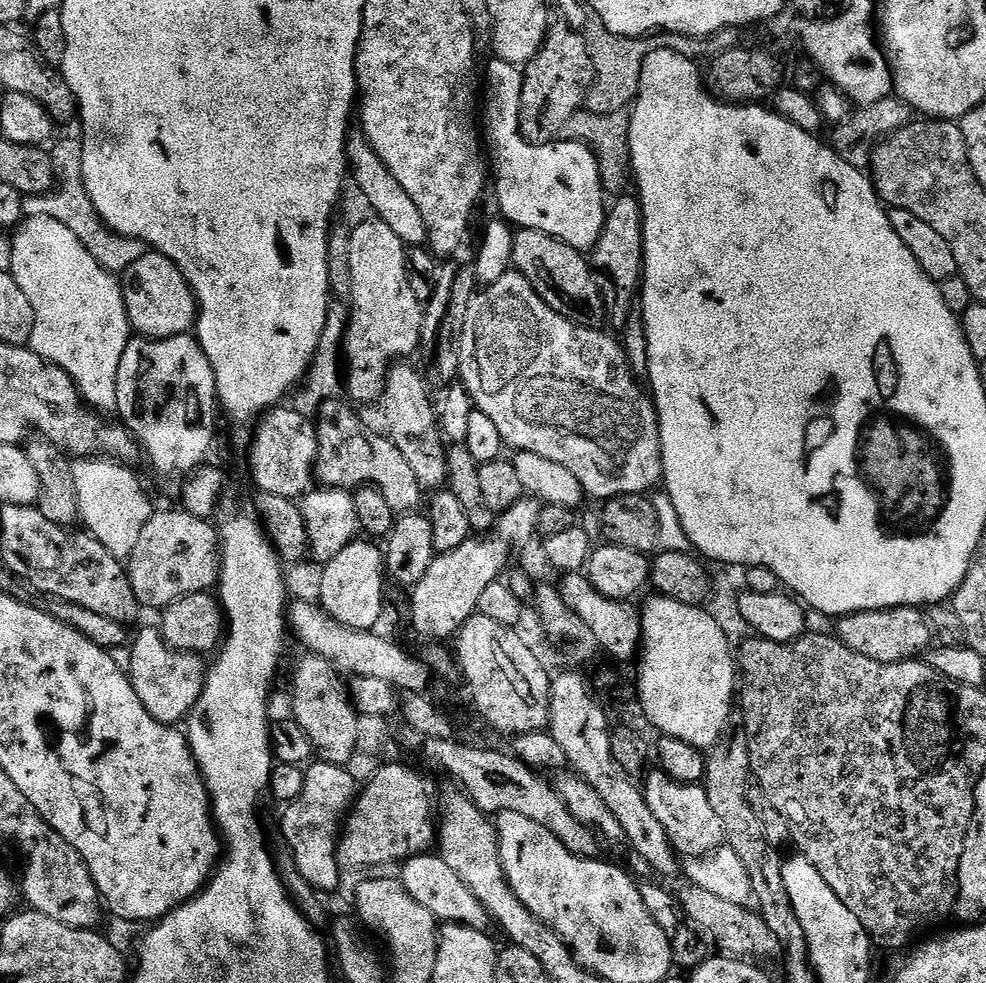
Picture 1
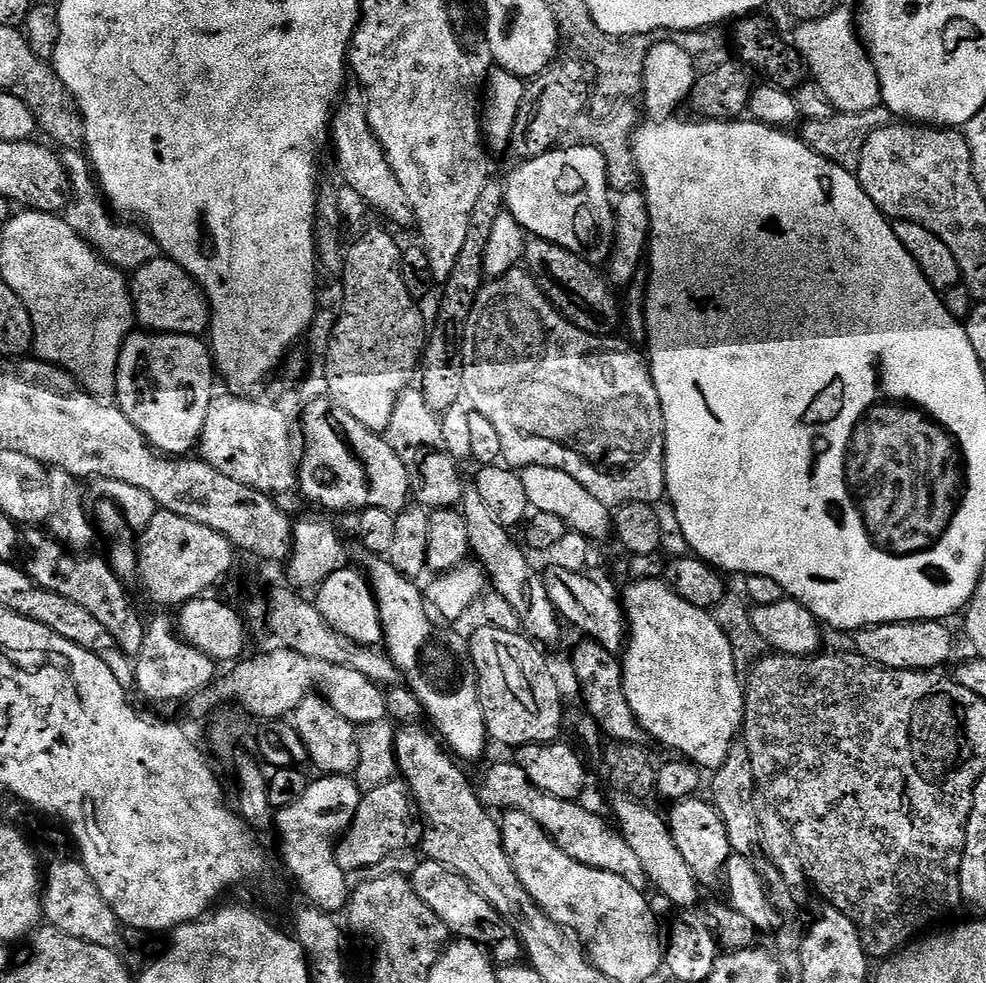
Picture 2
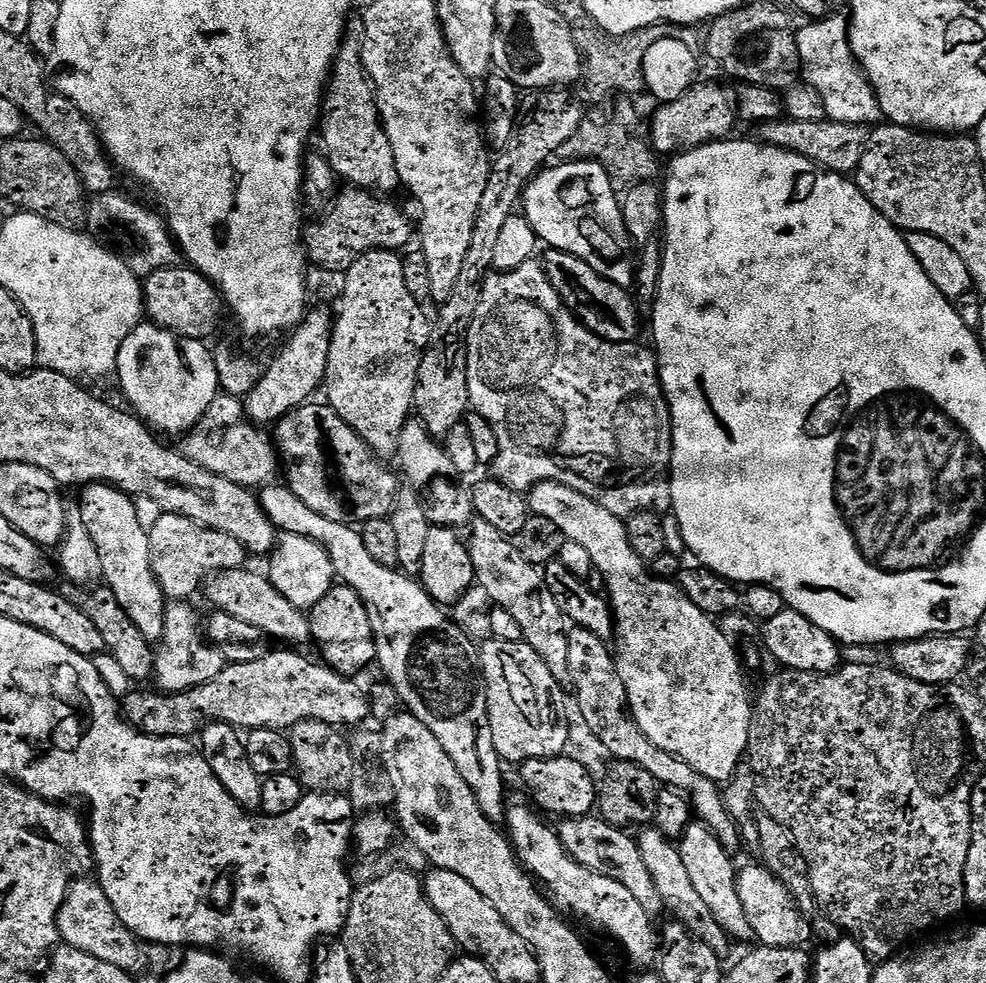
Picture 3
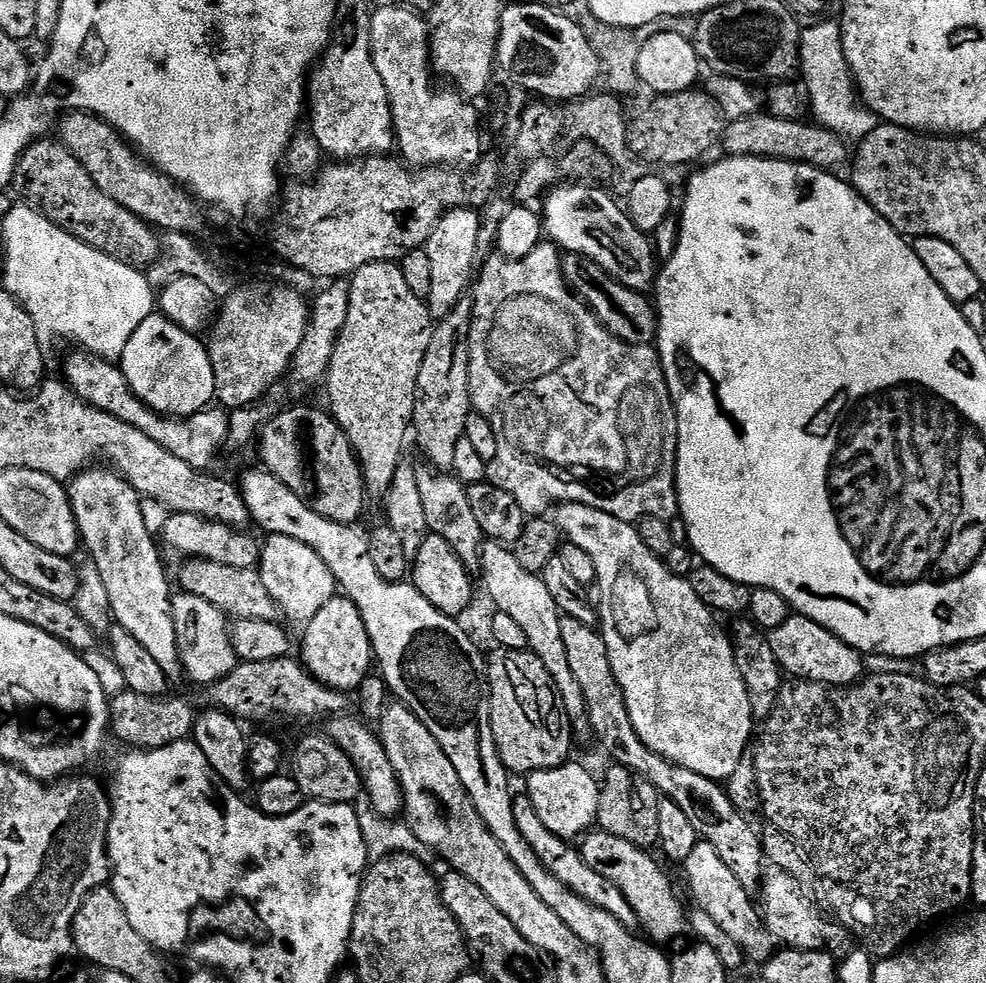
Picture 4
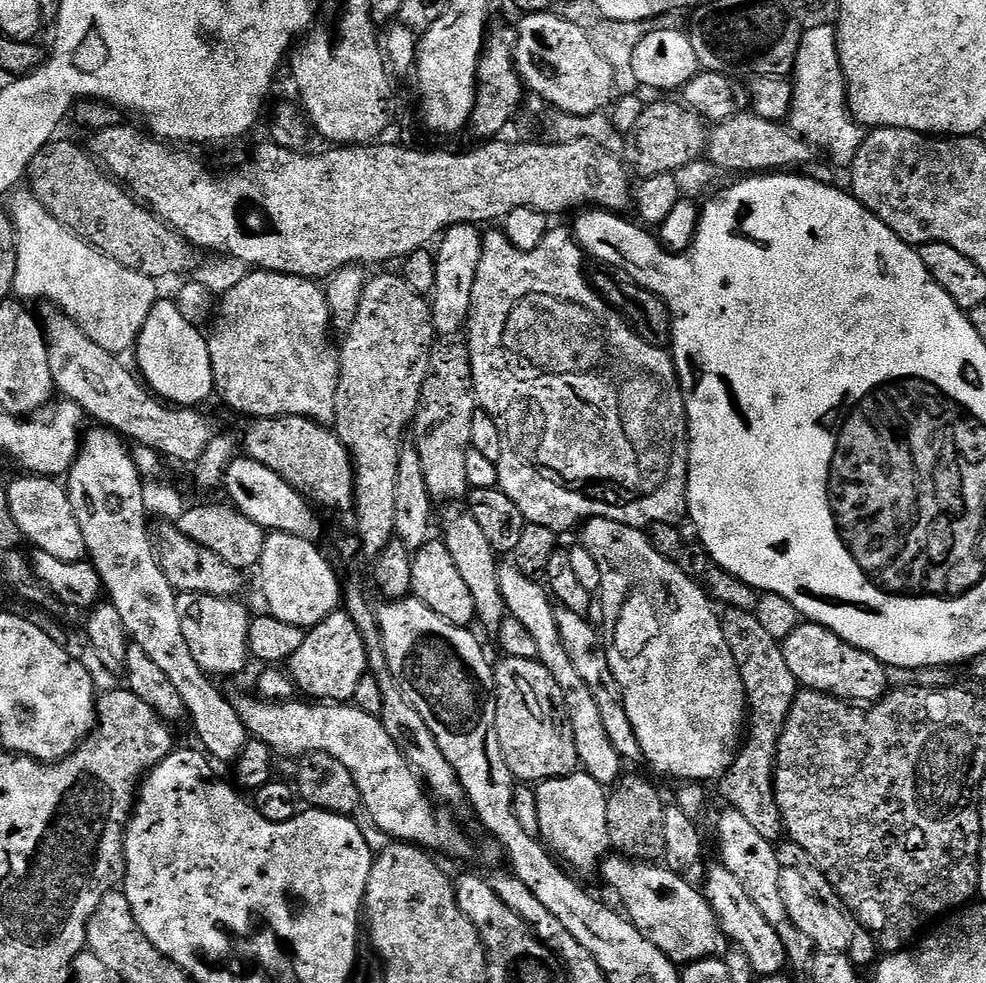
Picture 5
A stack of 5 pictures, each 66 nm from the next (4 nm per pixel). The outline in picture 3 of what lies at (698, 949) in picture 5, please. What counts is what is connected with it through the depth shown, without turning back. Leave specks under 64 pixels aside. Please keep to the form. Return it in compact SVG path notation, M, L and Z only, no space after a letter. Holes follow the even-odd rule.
M598 814L569 816L561 819L555 825L555 830L556 837L562 842L562 846L579 864L598 874L606 874L606 878L614 878L614 882L622 882L622 886L626 886L626 890L634 894L642 910L646 910L649 914L661 911L658 890L655 889L654 879L642 860L635 835L627 836L629 833L625 829L615 828Z

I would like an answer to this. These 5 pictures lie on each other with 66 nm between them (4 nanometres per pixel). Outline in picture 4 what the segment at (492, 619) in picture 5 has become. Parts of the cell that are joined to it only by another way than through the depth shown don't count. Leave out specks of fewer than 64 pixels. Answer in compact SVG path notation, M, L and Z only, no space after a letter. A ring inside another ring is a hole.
M428 464L421 465L417 465L415 469L429 533L445 538L465 567L470 572L477 571L480 566L480 551L484 545L485 535L478 522L475 521L474 510L470 507L465 485L449 473Z

